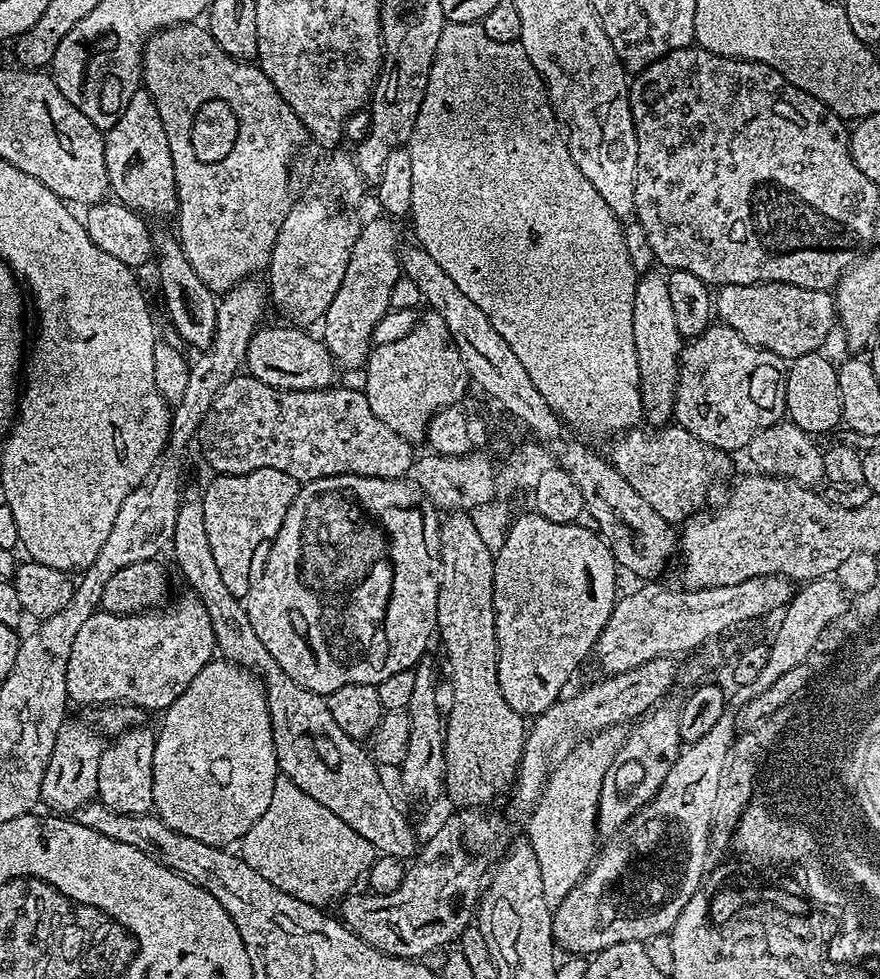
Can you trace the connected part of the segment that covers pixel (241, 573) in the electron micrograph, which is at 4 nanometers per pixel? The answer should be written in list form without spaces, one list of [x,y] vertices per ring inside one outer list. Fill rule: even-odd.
[[[254,470],[250,474],[237,476],[217,475],[216,480],[203,489],[204,517],[206,534],[210,537],[210,551],[218,565],[218,575],[230,594],[247,597],[254,579],[252,563],[256,560],[256,551],[263,549],[278,534],[286,518],[286,510],[300,492],[301,481],[282,474],[282,470]]]

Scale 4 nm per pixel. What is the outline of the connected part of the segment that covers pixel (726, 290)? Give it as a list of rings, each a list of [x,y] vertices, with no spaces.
[[[778,282],[746,286],[725,284],[715,293],[714,312],[719,323],[738,330],[746,342],[770,350],[786,362],[820,352],[824,339],[838,324],[836,302],[831,291],[806,290],[802,286]]]

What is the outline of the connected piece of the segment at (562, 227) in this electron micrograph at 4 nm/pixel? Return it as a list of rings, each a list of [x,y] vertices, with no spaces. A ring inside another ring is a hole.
[[[445,23],[442,38],[438,38],[438,50],[430,70],[426,94],[422,98],[422,110],[418,110],[418,122],[414,122],[414,134],[407,145],[410,154],[410,167],[414,173],[414,195],[410,221],[416,231],[415,243],[446,274],[450,274],[454,286],[490,318],[490,326],[506,338],[510,350],[522,362],[526,374],[530,374],[538,394],[554,409],[565,425],[577,428],[588,436],[615,437],[623,434],[641,423],[644,407],[640,401],[640,375],[638,374],[638,350],[634,350],[634,290],[638,279],[638,269],[630,262],[626,254],[626,242],[622,222],[613,215],[610,206],[590,186],[586,174],[578,170],[574,158],[570,158],[568,141],[562,131],[562,125],[556,119],[556,112],[548,101],[548,89],[540,71],[530,62],[526,50],[519,42],[494,42],[486,38],[486,30],[480,24]]]

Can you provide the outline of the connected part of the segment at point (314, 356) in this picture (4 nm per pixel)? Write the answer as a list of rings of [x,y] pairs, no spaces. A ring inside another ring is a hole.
[[[261,326],[250,338],[246,368],[251,376],[266,382],[266,386],[274,386],[278,390],[322,390],[333,387],[337,383],[338,365],[333,360],[323,339],[307,336],[300,326],[288,328],[267,328]]]

